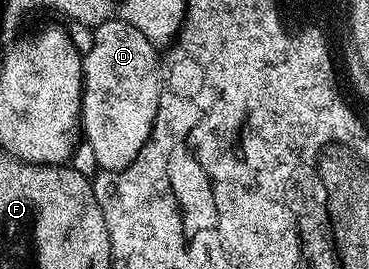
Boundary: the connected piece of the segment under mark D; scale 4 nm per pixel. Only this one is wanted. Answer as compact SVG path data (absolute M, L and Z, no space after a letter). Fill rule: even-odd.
M113 16L108 21L92 30L93 47L83 52L84 91L80 101L80 124L83 141L94 148L94 160L100 170L124 170L142 152L146 140L152 131L152 125L158 112L160 84L162 81L162 62L156 58L157 47L142 36L123 17Z

